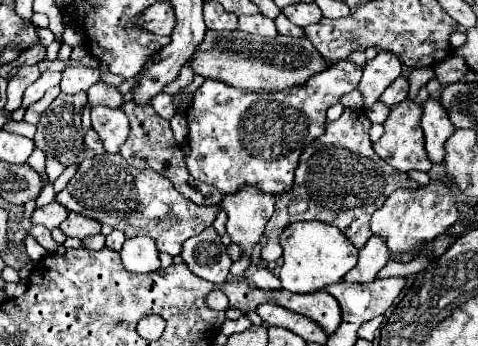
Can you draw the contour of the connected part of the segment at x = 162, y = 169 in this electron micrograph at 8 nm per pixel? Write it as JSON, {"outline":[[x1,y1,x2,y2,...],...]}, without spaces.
{"outline":[[133,102,123,106,123,112,127,114,129,122,131,122,131,134,127,138,127,142,121,146,121,156,135,168,151,168,155,172,159,172,161,176,169,178,175,186,177,192,181,192,185,198,189,198,191,202,199,204,199,206,219,206,221,204,221,192,209,184,203,184,199,180,193,180,193,176,189,176,187,168,185,168,185,158,183,152,179,148,179,144,173,138,171,126,167,120,163,120,161,116,157,116,157,112,153,110,153,106,149,108,137,108]]}

